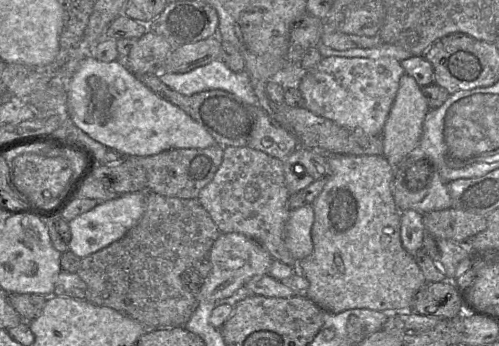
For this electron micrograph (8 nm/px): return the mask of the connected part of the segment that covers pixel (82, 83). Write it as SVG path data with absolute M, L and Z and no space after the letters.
M90 56L68 84L70 119L92 139L127 156L150 156L178 148L216 145L210 133L178 106L145 86L123 61L101 62Z

